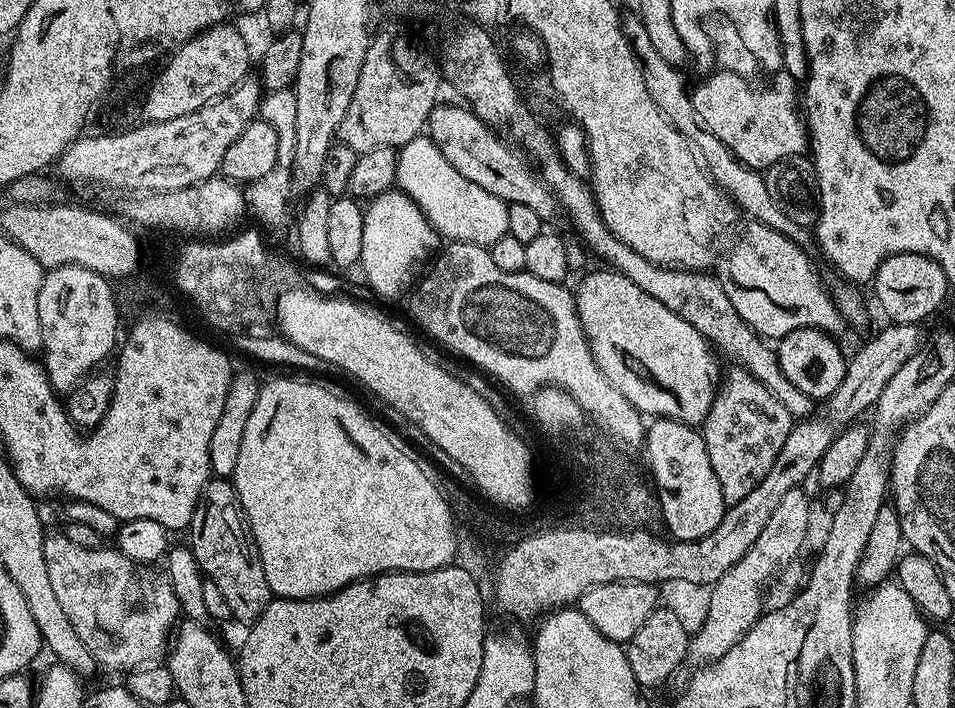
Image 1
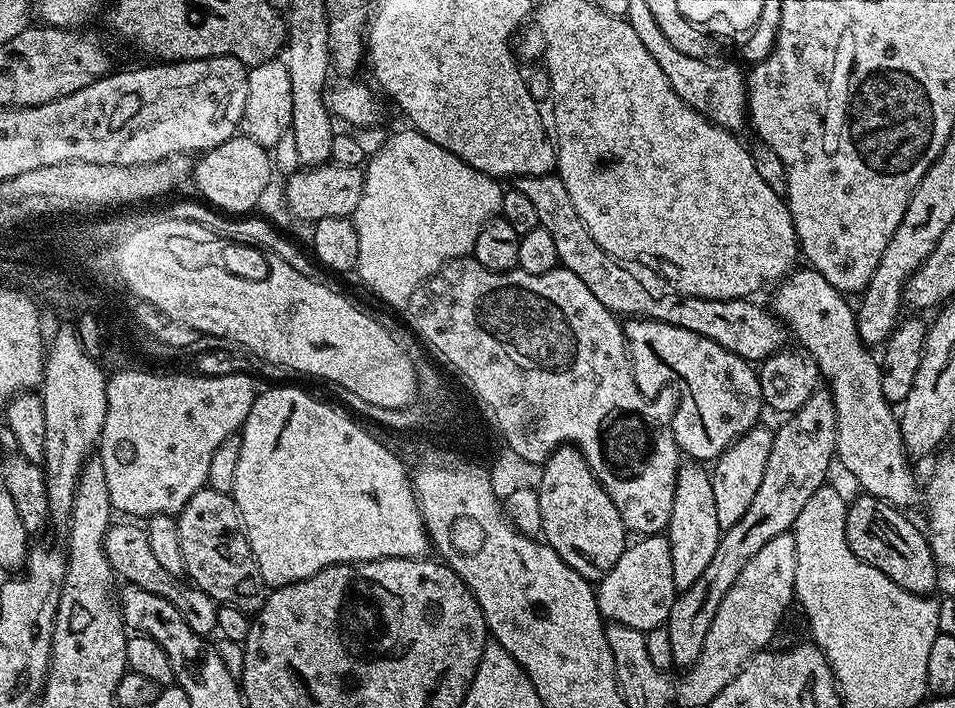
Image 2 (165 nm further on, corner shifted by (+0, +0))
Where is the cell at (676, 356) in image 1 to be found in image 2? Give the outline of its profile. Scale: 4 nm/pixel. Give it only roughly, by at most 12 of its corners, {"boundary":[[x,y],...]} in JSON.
{"boundary":[[632,318],[638,390],[680,395],[685,457],[715,461],[757,427],[757,369],[702,334]]}

